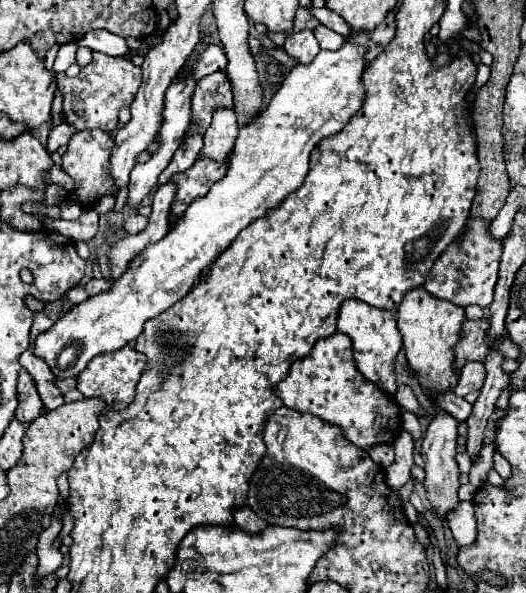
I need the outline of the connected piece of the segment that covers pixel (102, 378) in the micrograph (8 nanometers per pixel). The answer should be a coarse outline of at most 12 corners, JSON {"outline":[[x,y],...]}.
{"outline":[[123,347],[99,355],[77,389],[107,409],[125,409],[147,359]]}

